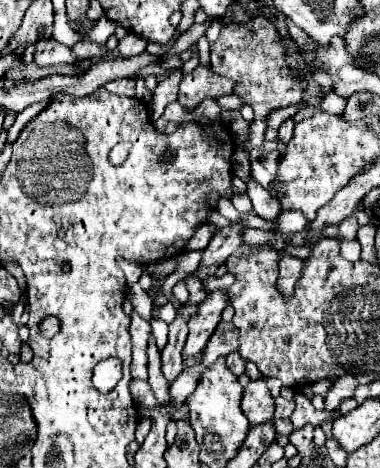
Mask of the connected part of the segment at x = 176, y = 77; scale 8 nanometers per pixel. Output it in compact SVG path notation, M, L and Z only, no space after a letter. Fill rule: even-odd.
M182 68L172 70L168 76L164 76L158 84L158 88L154 90L154 96L150 100L150 116L152 120L158 120L164 112L164 108L174 102L178 98L178 84L182 78Z

